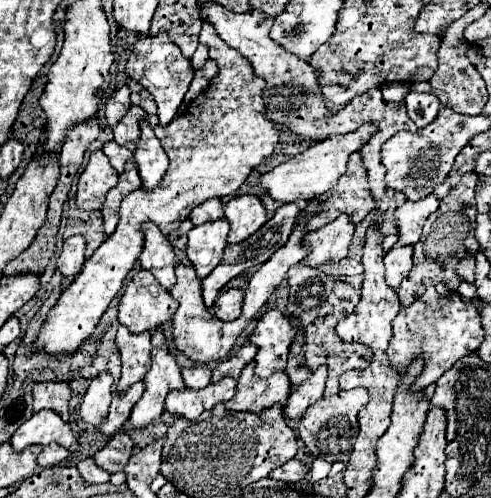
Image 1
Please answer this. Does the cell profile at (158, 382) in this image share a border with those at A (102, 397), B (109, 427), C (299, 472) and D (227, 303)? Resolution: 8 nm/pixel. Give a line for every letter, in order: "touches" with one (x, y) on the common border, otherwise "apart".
A: apart
B: touches (137, 401)
C: apart
D: apart

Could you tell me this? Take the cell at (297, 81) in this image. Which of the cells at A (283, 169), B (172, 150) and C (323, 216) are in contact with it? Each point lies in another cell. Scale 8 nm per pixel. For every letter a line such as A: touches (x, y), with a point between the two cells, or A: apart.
A: touches (352, 131)
B: touches (252, 71)
C: touches (367, 177)

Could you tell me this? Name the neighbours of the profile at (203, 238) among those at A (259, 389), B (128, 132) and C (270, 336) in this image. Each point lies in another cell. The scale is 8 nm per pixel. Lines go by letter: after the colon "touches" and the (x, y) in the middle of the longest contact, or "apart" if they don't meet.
A: apart
B: apart
C: apart

